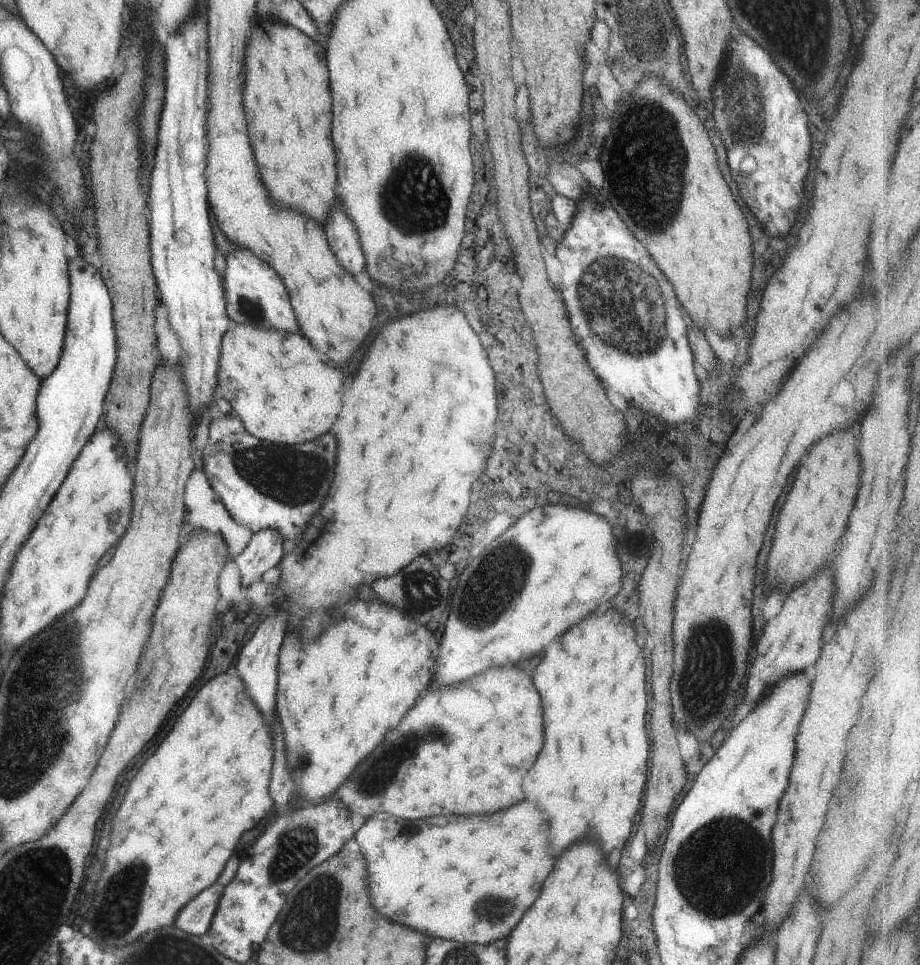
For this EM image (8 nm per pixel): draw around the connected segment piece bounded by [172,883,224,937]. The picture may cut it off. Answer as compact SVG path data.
M213 883L198 892L180 908L172 925L187 934L205 936L223 887Z

